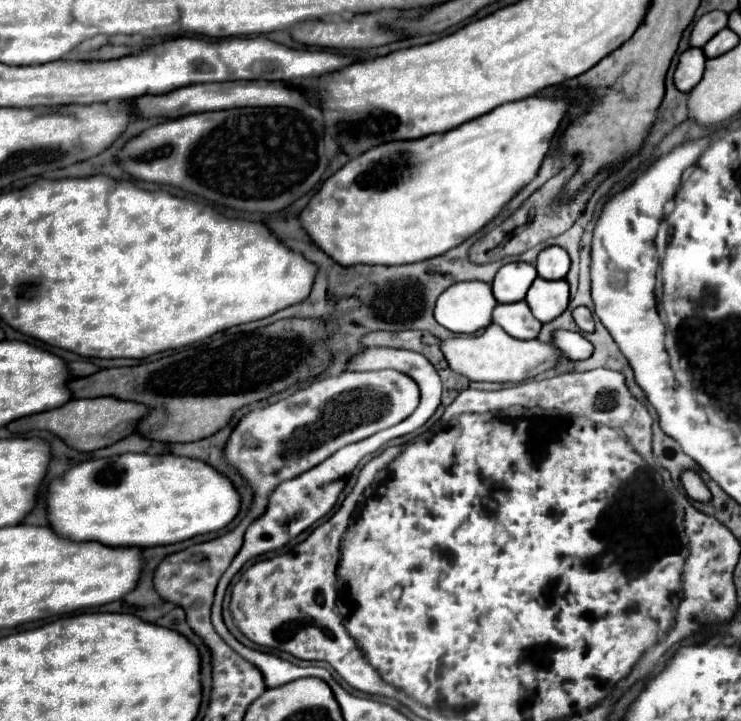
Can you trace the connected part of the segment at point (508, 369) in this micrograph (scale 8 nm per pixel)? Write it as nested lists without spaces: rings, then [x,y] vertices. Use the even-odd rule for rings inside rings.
[[[491,324],[481,334],[473,338],[453,338],[443,342],[443,354],[449,366],[467,376],[469,380],[485,382],[525,382],[547,370],[551,370],[561,358],[561,350],[555,344],[545,344],[541,340],[517,340],[503,332],[497,324]]]

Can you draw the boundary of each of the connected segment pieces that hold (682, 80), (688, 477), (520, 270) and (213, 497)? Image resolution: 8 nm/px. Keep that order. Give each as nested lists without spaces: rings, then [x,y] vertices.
[[[689,48],[681,54],[679,66],[675,70],[675,86],[681,92],[691,92],[695,84],[699,84],[705,70],[705,54],[701,48]]]
[[[691,470],[685,472],[681,476],[681,480],[683,480],[685,492],[687,492],[689,498],[693,498],[697,502],[703,502],[703,504],[707,504],[707,500],[711,500],[711,492],[707,490],[707,486],[703,484],[703,480],[695,472],[691,472]]]
[[[513,262],[505,264],[495,280],[493,280],[493,294],[497,302],[519,302],[525,298],[529,284],[537,278],[537,270],[533,264],[527,262]]]
[[[121,454],[121,456],[111,456],[111,458],[101,458],[101,460],[87,460],[87,462],[81,462],[77,466],[73,466],[71,470],[65,472],[63,478],[55,478],[51,484],[49,484],[49,494],[47,494],[47,514],[49,514],[49,526],[71,538],[71,540],[97,540],[101,544],[107,544],[107,546],[141,546],[141,548],[151,548],[151,546],[161,546],[161,544],[175,544],[175,542],[183,542],[183,540],[189,540],[193,536],[199,536],[199,534],[209,534],[209,532],[219,532],[223,528],[227,528],[235,516],[239,514],[241,510],[241,494],[239,490],[235,488],[235,484],[219,470],[215,470],[213,466],[201,462],[201,460],[195,460],[195,458],[185,458],[185,456],[175,456],[175,454],[159,454],[159,456],[153,456],[153,454]]]

